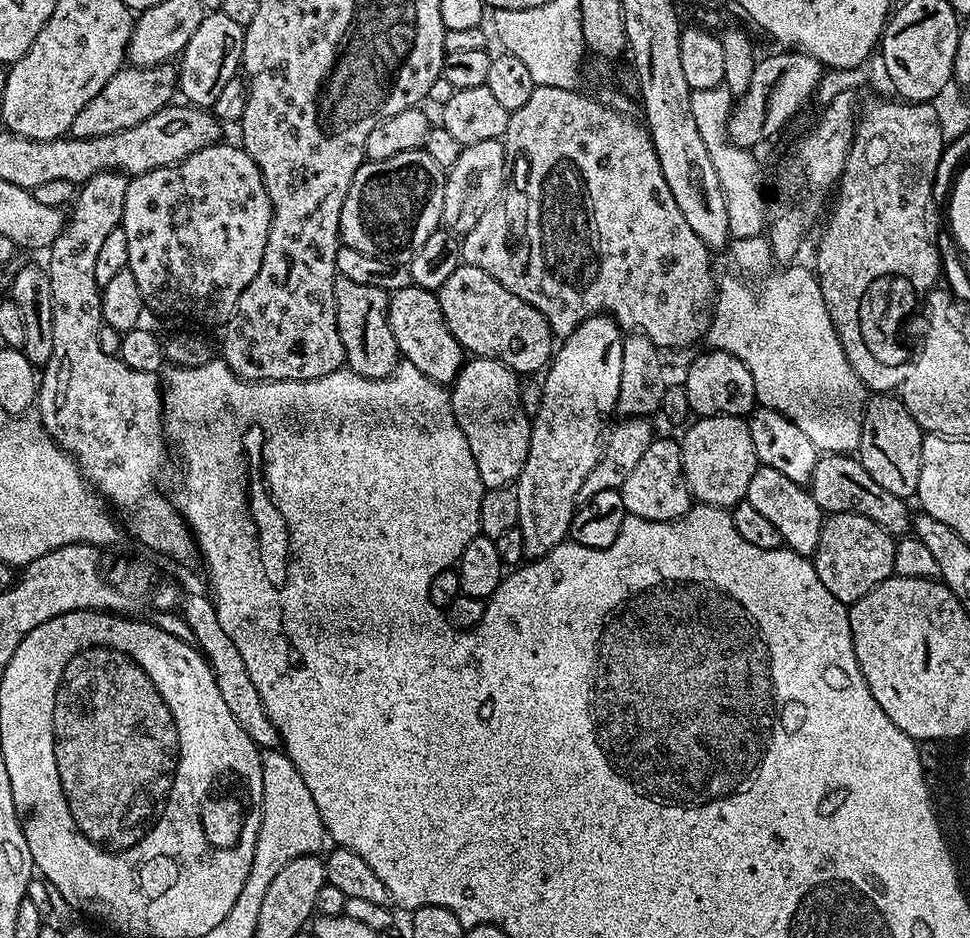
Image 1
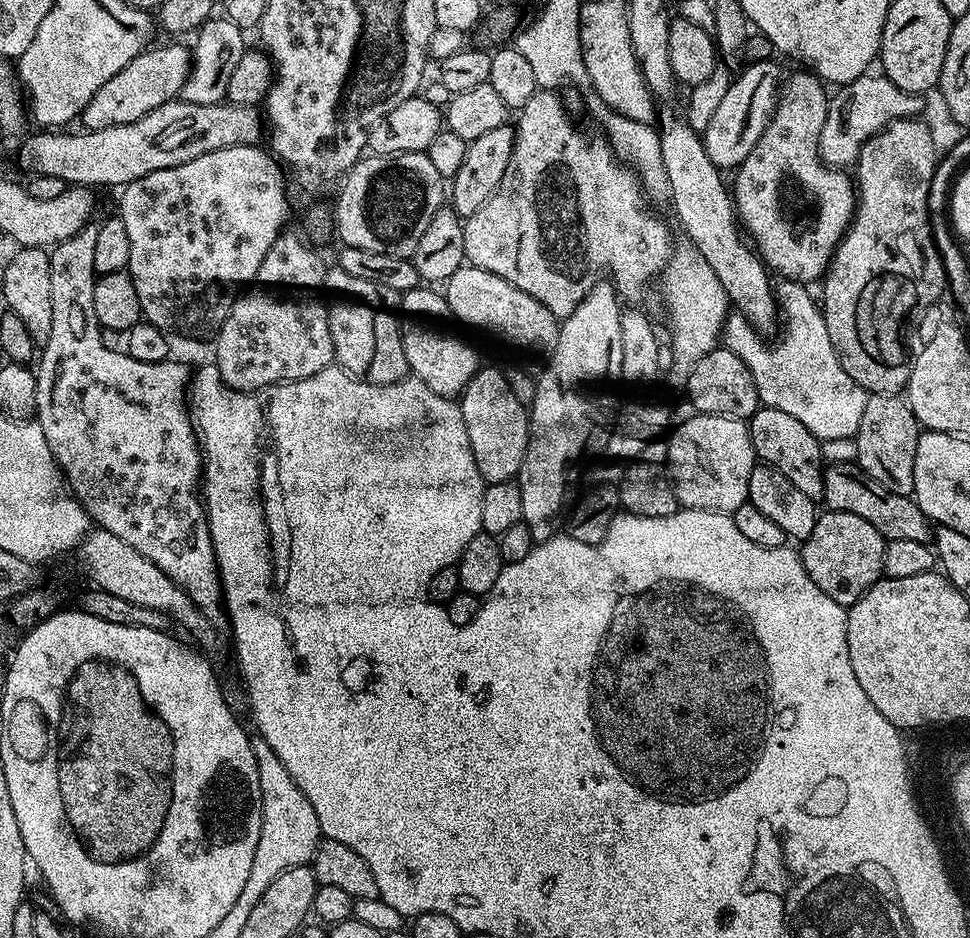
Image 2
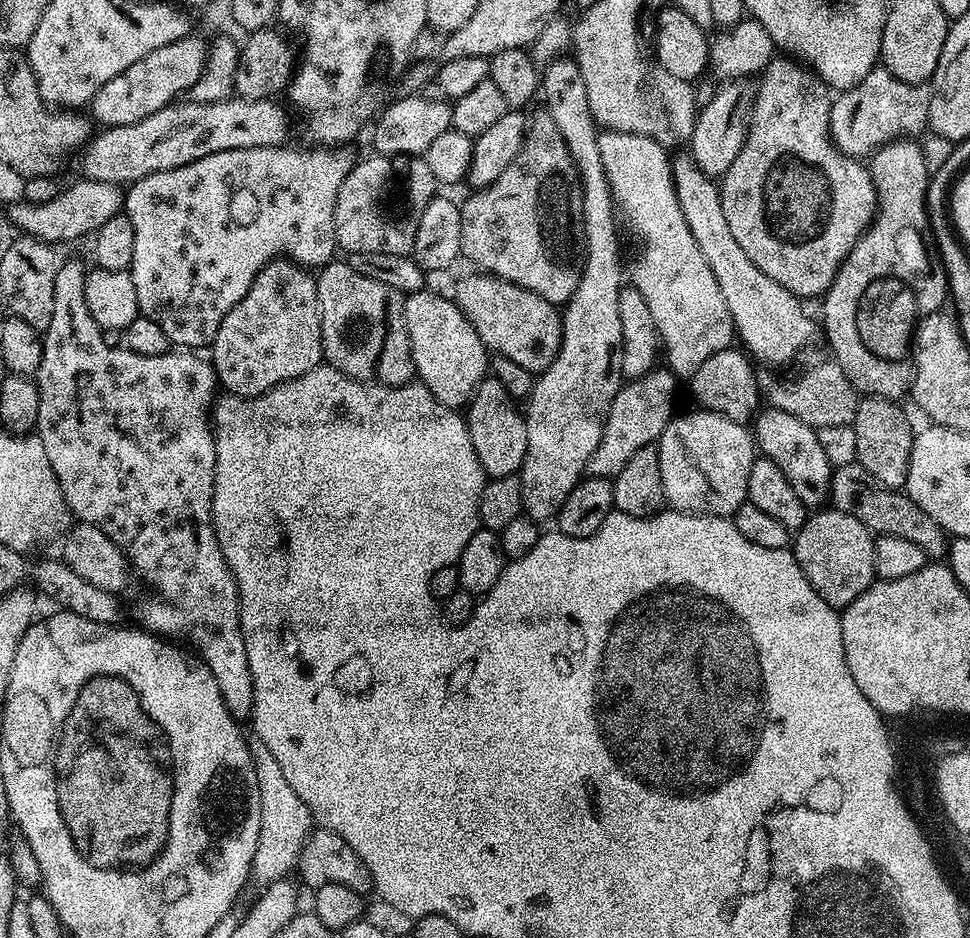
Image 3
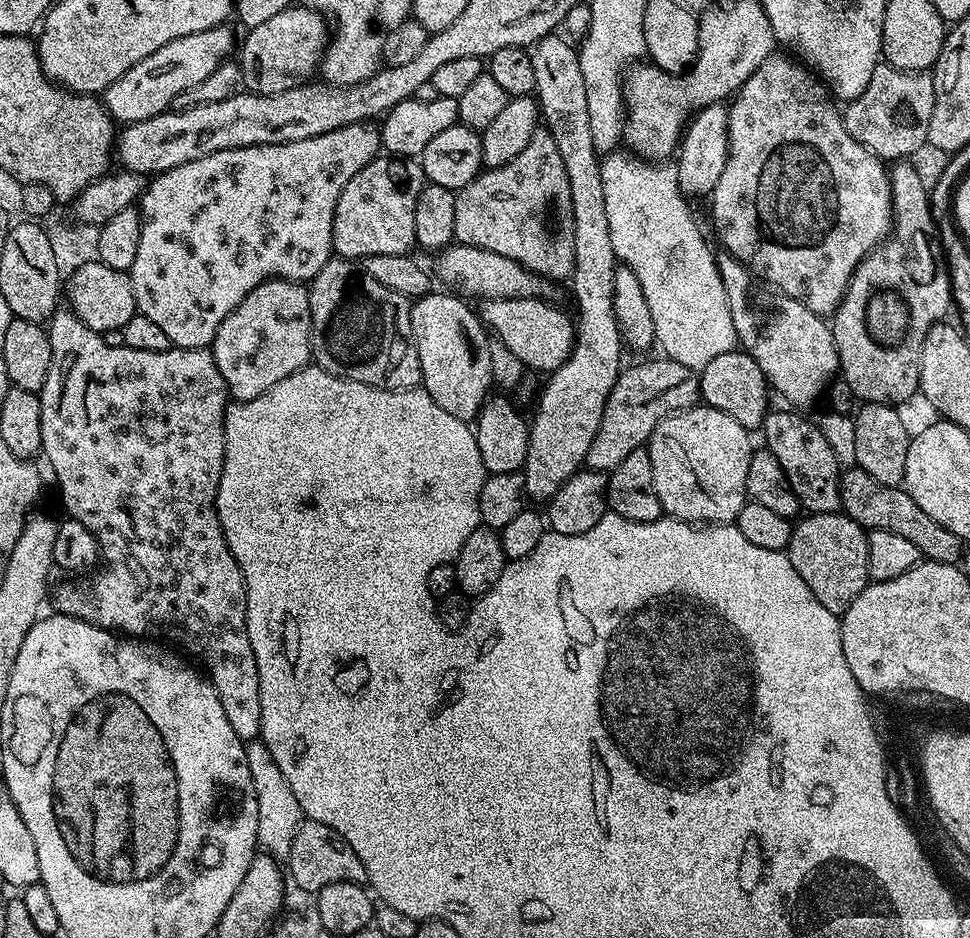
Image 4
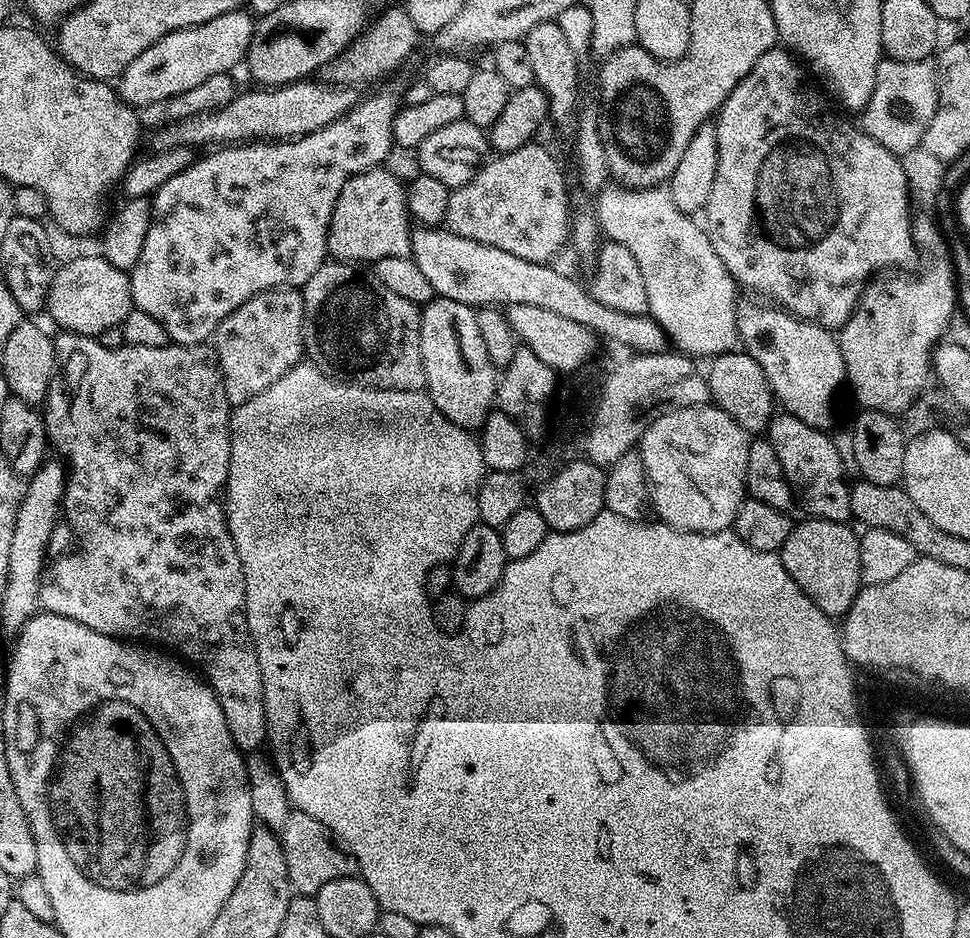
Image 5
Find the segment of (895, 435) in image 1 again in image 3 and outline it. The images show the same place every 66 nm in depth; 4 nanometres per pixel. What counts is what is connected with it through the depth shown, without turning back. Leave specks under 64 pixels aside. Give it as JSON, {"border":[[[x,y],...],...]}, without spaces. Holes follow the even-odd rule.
{"border":[[[864,396],[857,403],[856,416],[850,425],[852,436],[856,439],[855,459],[879,487],[903,489],[908,482],[910,450],[914,427],[906,413],[895,400],[883,400],[880,396]]]}

